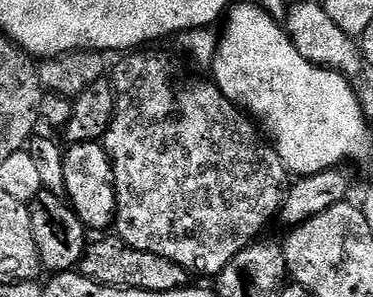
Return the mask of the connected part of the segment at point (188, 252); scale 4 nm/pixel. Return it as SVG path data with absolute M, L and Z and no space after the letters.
M137 51L132 55L125 55L120 58L117 66L112 66L113 85L111 92L115 98L113 110L113 122L109 124L109 130L103 138L103 148L109 157L109 165L113 168L113 190L117 196L117 216L115 218L116 236L122 245L147 251L151 255L159 255L171 263L185 269L186 274L198 273L201 277L216 278L217 274L223 271L241 254L254 244L255 239L265 229L265 224L280 210L283 204L283 185L269 178L269 169L257 150L258 130L252 124L241 125L237 118L238 110L223 96L223 94L210 91L210 93L188 93L185 89L173 85L173 65L165 57L157 53L145 53L149 51Z

